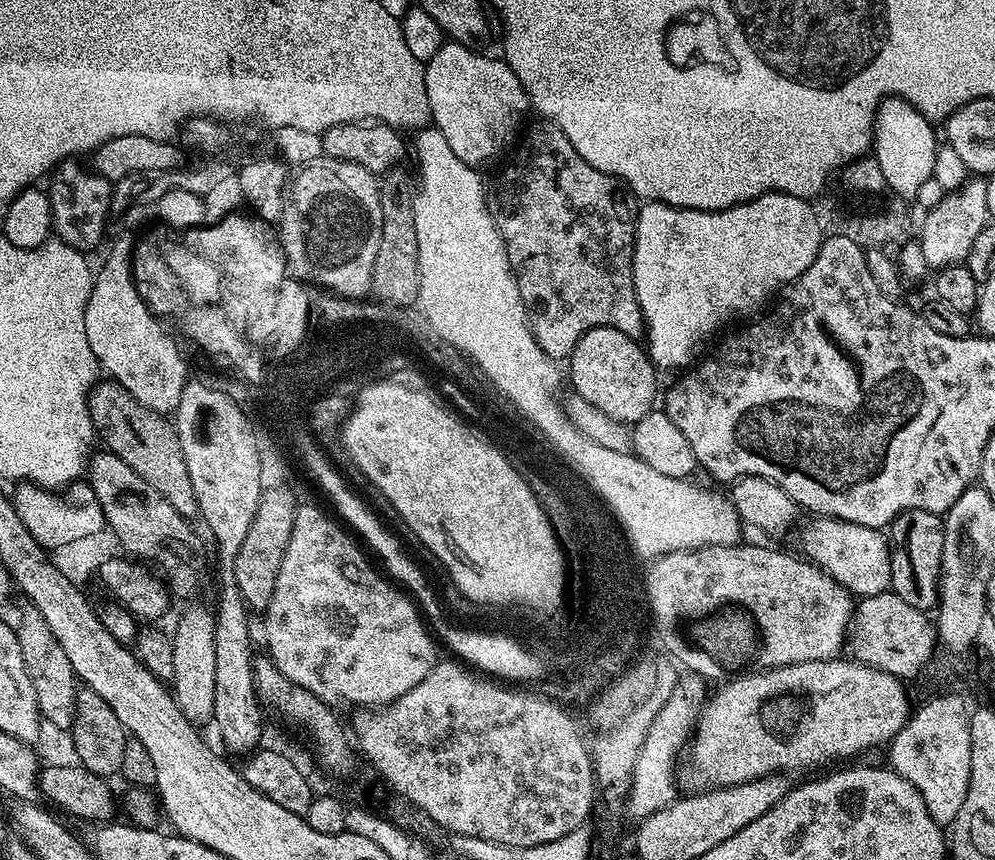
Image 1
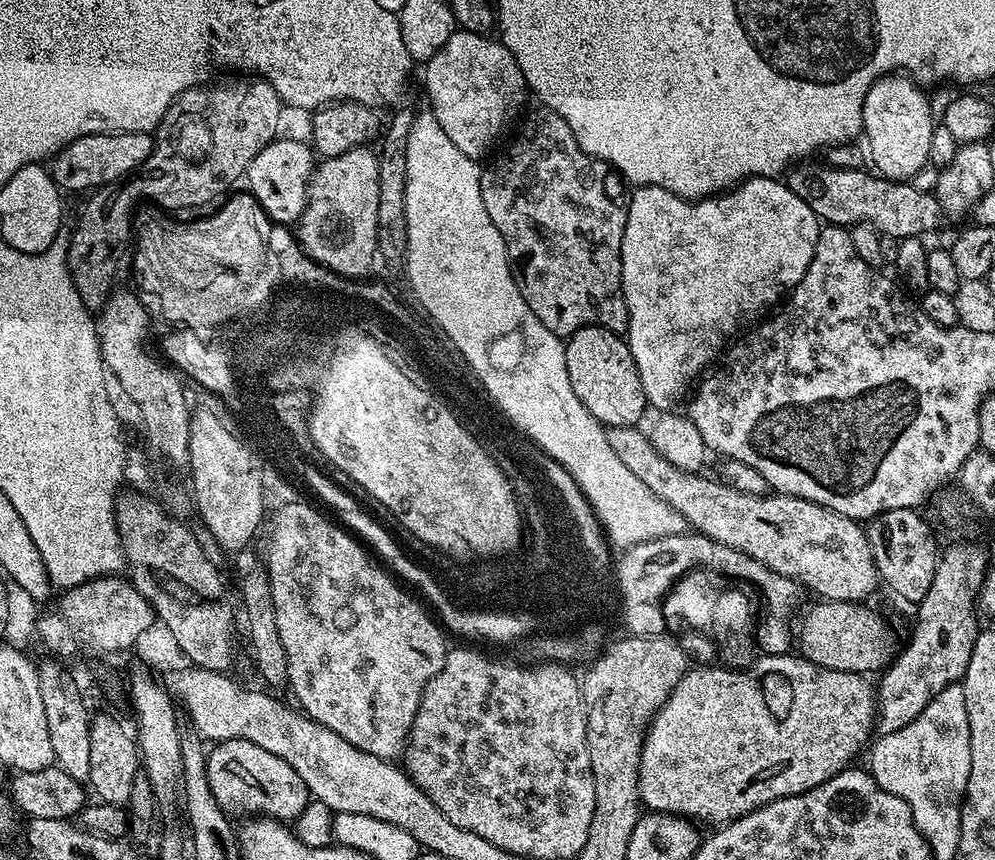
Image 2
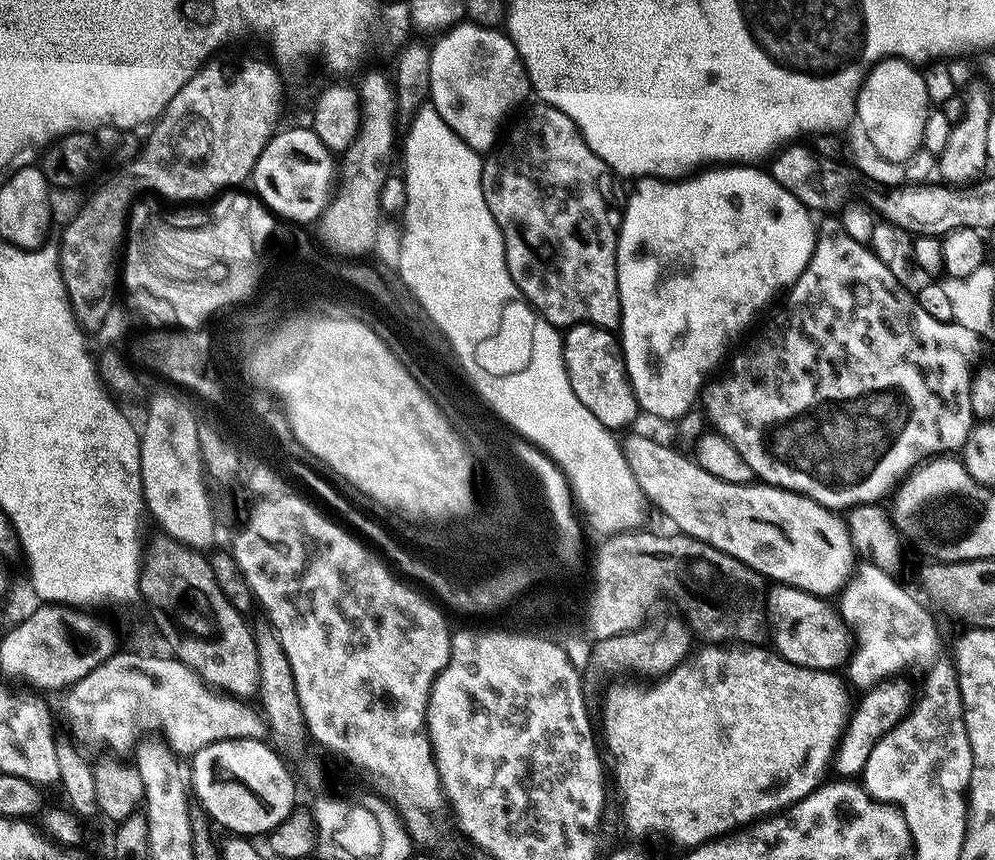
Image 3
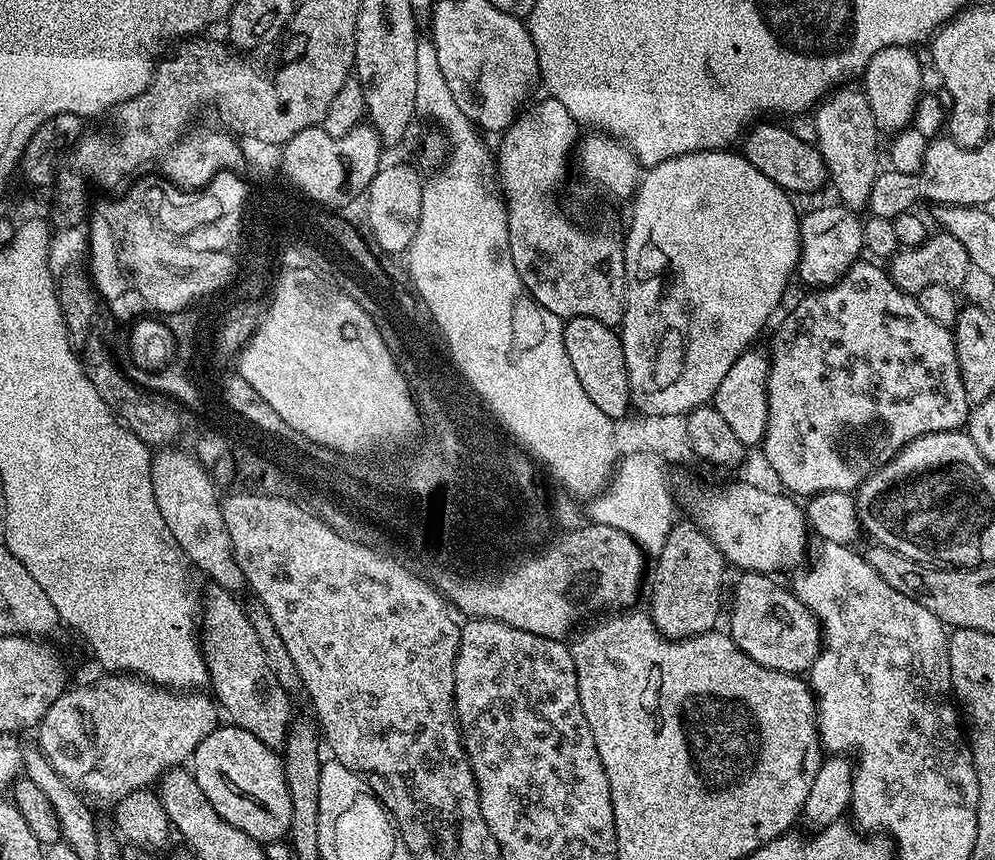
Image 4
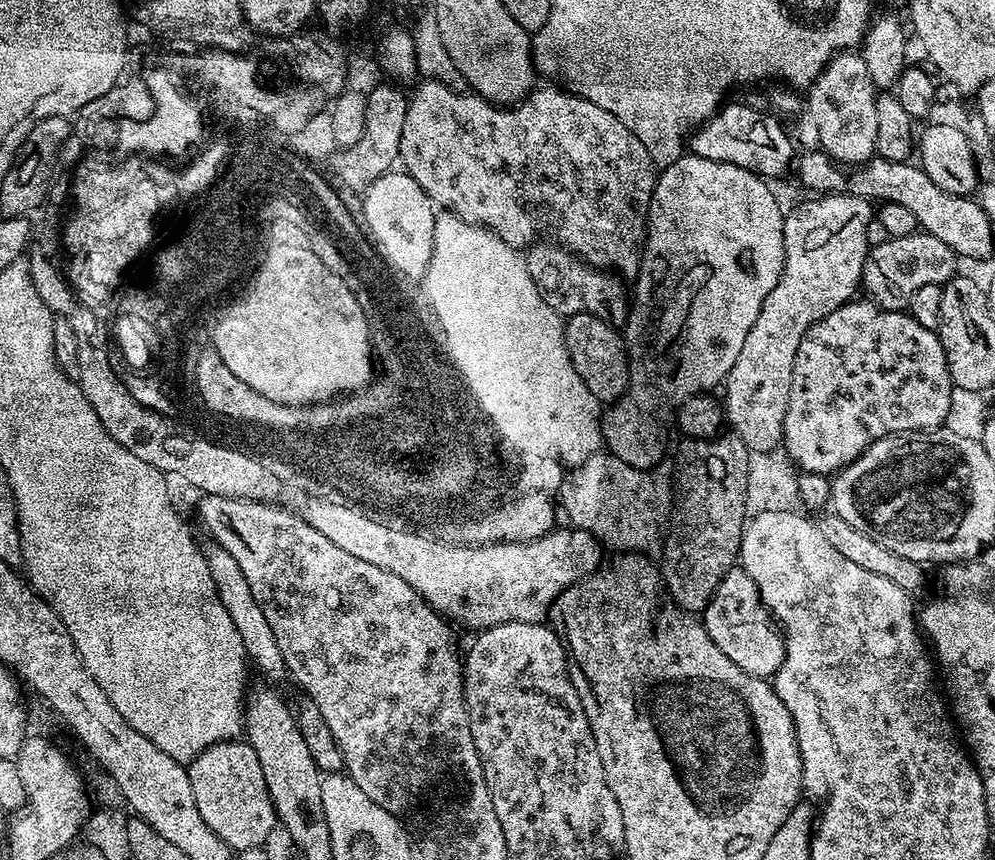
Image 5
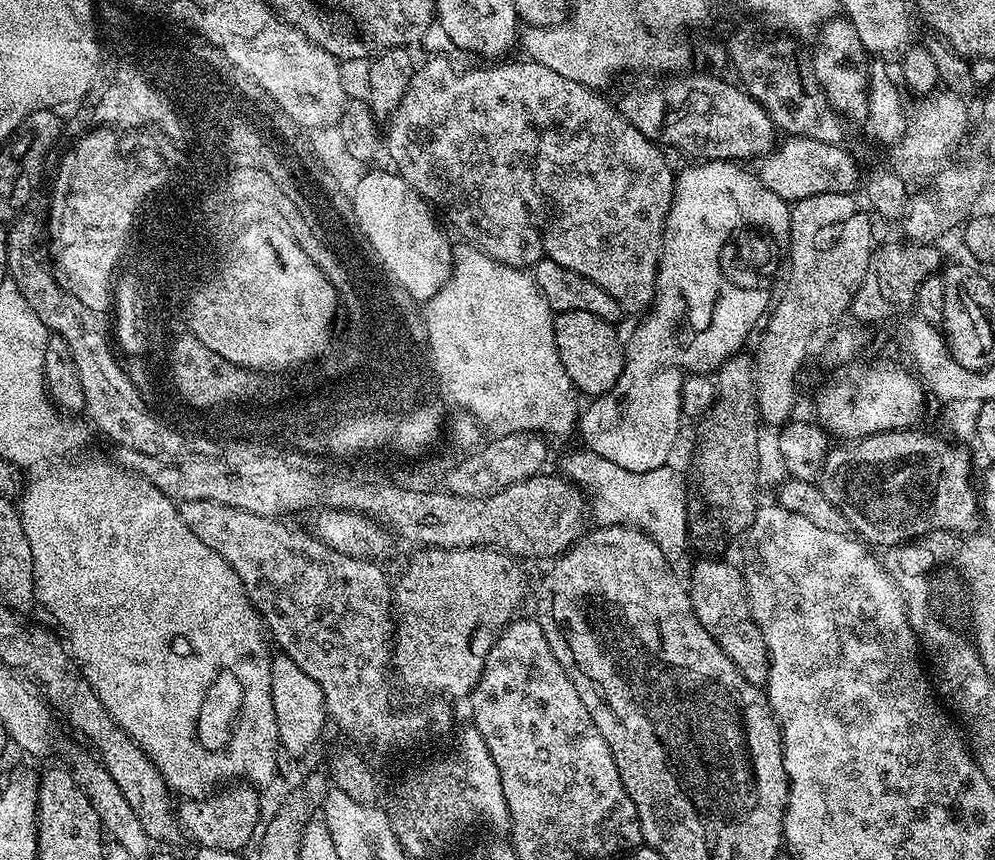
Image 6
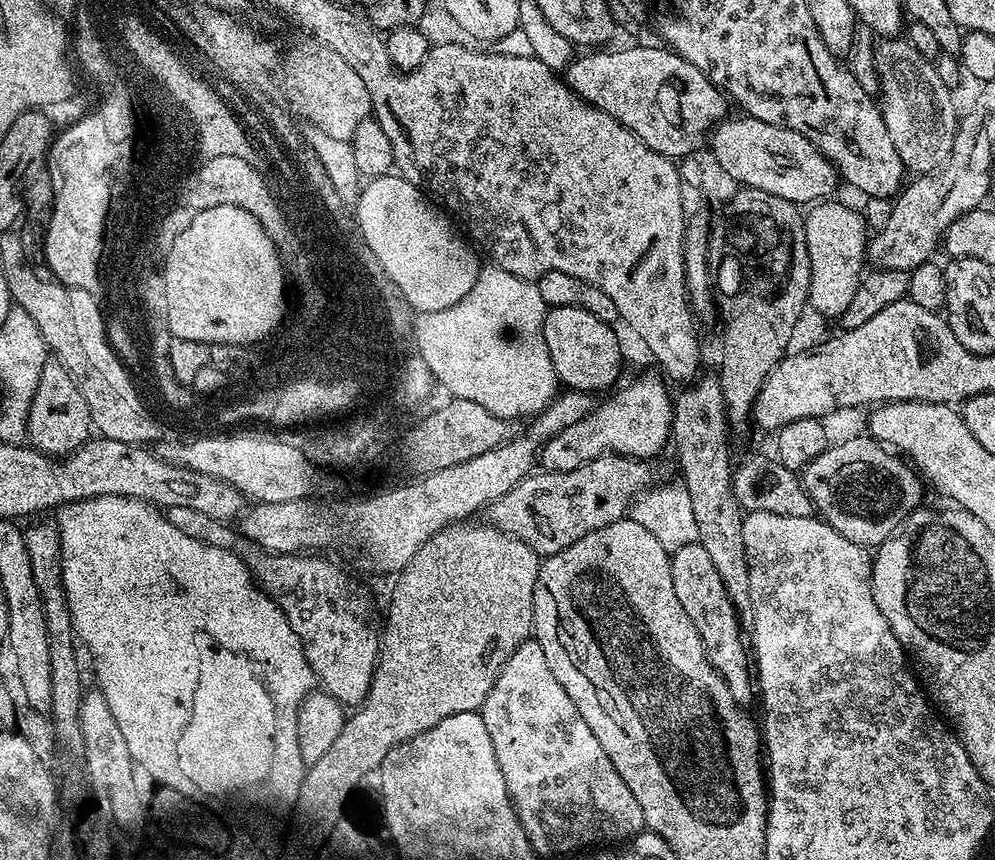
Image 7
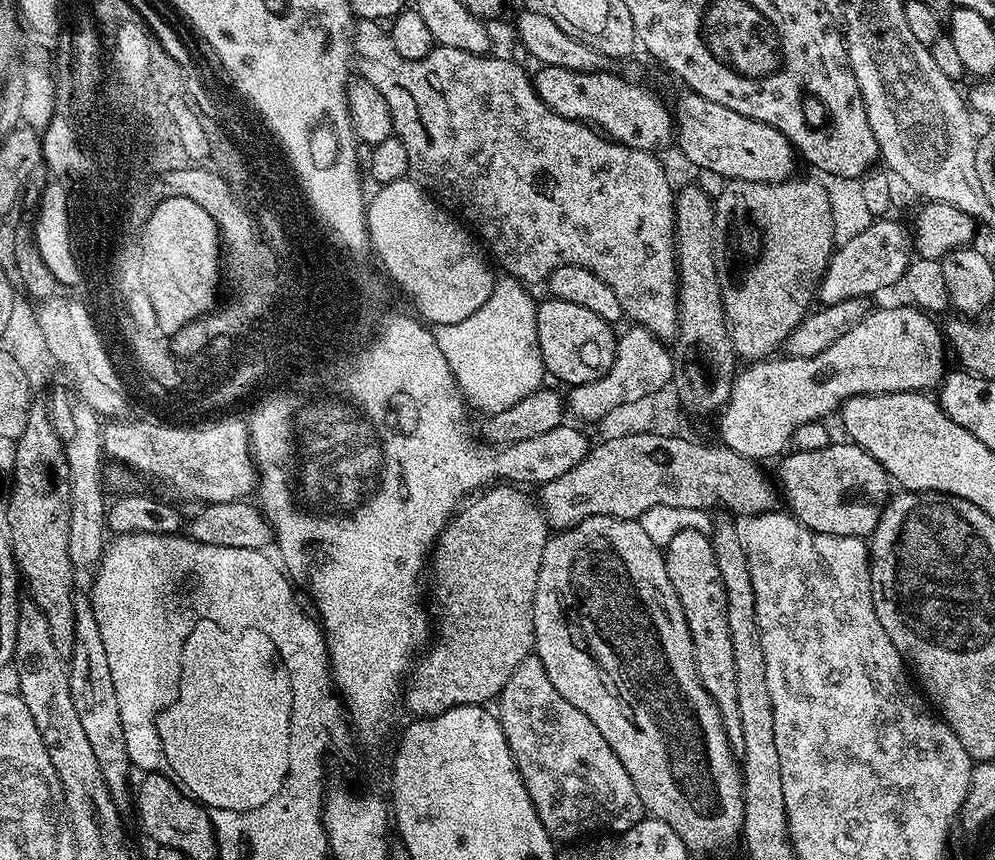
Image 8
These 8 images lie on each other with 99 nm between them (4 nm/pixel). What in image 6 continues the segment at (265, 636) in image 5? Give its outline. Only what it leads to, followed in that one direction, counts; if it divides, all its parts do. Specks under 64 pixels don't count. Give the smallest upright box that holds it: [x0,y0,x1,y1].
[272,653,328,756]

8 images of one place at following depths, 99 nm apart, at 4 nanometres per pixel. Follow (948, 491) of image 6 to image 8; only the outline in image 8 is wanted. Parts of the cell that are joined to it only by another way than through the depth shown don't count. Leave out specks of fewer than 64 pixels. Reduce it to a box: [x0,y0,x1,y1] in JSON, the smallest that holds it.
[778,442,890,538]

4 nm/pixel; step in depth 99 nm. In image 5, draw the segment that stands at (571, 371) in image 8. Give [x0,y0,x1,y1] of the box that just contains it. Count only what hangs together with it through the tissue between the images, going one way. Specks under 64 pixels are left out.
[564,314,630,402]

